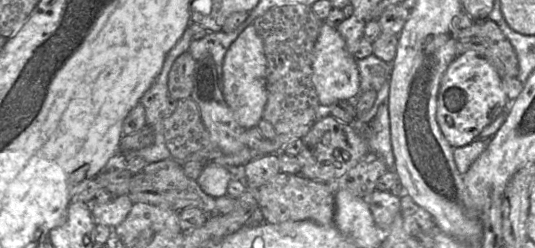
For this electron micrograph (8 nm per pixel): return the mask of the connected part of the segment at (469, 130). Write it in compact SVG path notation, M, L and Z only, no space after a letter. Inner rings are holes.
M468 51L451 61L440 80L436 119L443 136L453 148L474 141L484 127L507 110L508 98L501 78L485 58Z

